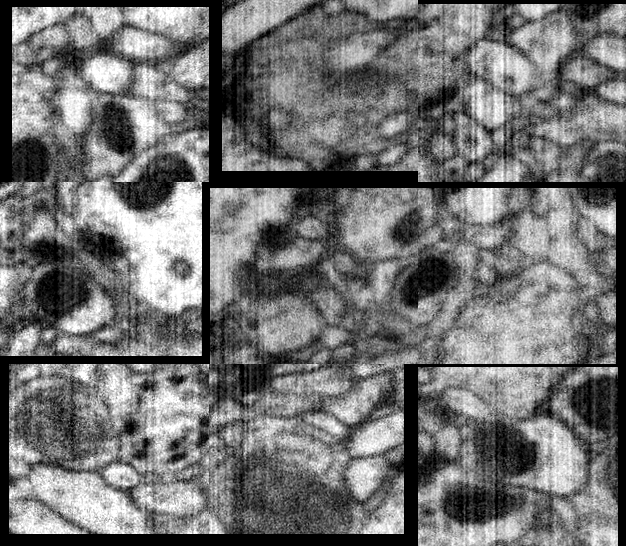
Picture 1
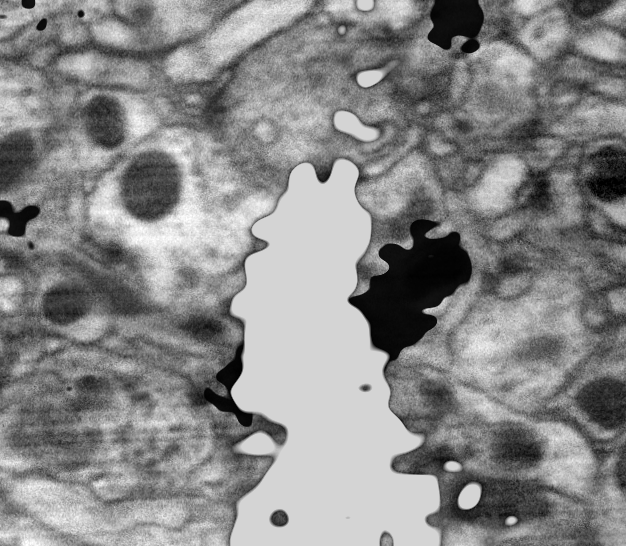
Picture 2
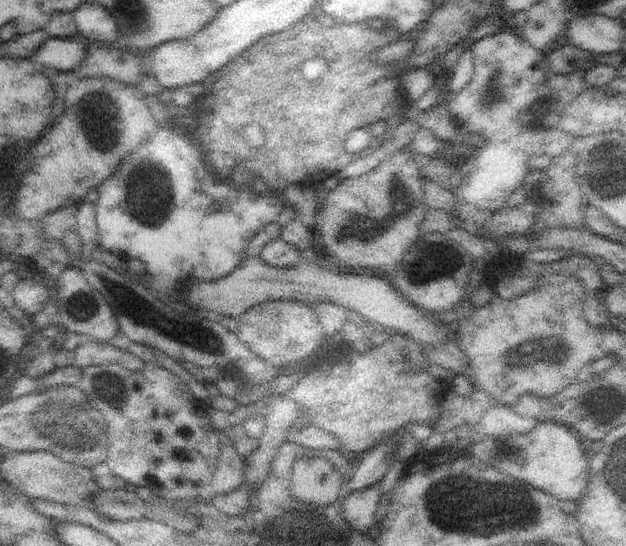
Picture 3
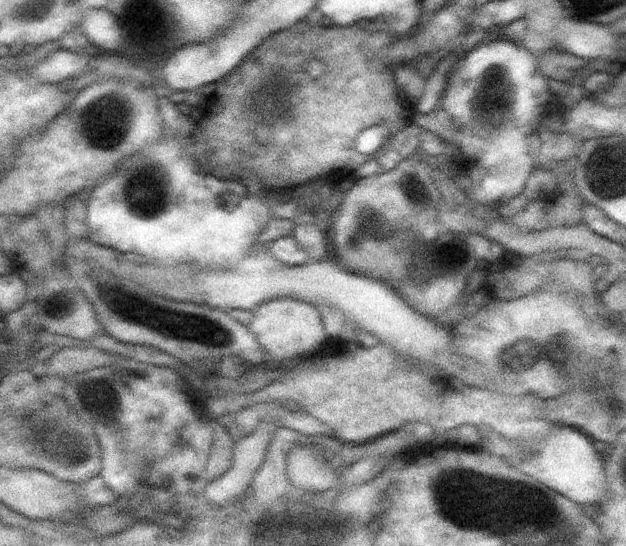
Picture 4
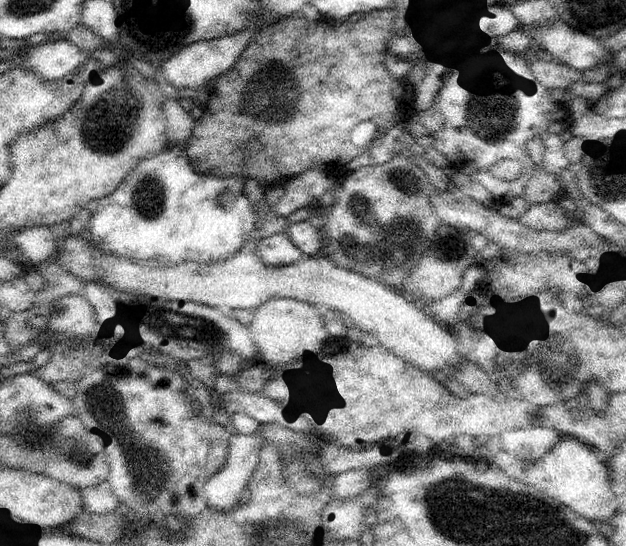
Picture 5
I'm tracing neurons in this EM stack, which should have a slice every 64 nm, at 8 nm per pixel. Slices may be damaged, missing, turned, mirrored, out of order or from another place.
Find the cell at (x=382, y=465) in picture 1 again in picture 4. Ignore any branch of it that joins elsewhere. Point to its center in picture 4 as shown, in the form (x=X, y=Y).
(x=359, y=502)

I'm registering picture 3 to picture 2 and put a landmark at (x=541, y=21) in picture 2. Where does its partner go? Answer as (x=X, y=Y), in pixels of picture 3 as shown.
(x=542, y=13)

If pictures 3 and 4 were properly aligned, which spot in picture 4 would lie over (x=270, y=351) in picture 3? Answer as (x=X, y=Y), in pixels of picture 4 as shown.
(x=276, y=343)

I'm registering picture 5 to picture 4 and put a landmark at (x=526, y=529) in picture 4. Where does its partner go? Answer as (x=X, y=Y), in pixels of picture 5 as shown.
(x=528, y=540)

